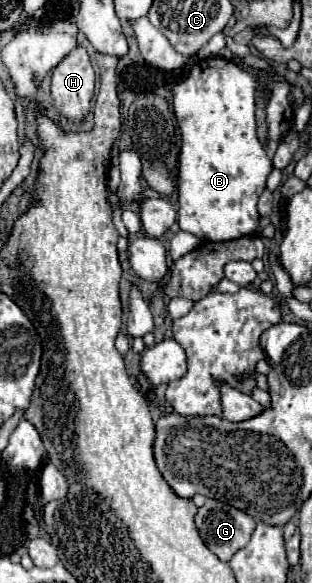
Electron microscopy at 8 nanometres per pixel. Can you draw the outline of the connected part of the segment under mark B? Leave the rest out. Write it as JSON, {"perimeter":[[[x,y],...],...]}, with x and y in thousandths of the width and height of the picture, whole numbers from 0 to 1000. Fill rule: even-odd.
{"perimeter":[[[715,98],[619,111],[606,129],[548,149],[548,184],[580,221],[574,365],[587,396],[663,413],[740,413],[824,396],[824,345],[875,290],[869,276],[888,249],[939,214],[939,187],[920,173],[926,149],[907,132],[849,129],[824,136],[753,111],[753,105]],[[830,142],[862,142],[869,149],[856,252],[830,245],[817,228],[817,153]]]}

